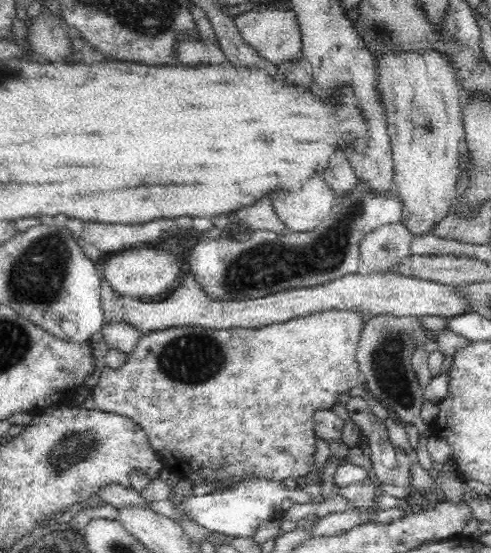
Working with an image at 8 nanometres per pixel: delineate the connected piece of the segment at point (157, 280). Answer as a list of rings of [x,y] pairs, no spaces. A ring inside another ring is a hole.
[[[136,246],[107,258],[99,271],[101,279],[116,295],[140,300],[142,297],[156,297],[165,293],[178,278],[180,266],[176,256],[172,254],[158,252],[156,248],[150,250],[146,246]]]

